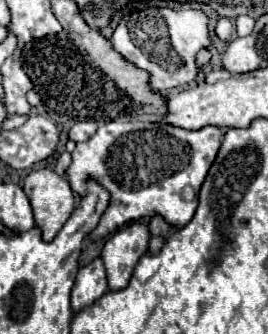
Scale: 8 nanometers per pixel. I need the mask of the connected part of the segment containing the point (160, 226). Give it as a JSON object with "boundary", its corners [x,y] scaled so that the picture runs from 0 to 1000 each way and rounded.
{"boundary":[[[567,647],[552,677],[560,677],[567,707],[627,707],[627,695],[634,695],[634,671],[604,647]]]}

